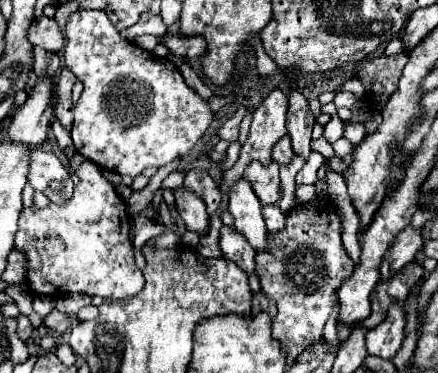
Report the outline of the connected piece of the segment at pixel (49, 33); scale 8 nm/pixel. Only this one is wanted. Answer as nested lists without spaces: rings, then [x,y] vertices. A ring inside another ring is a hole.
[[[40,17],[32,25],[32,31],[28,31],[28,37],[34,45],[48,49],[48,51],[62,51],[64,47],[64,35],[56,27],[56,21],[50,17]]]

